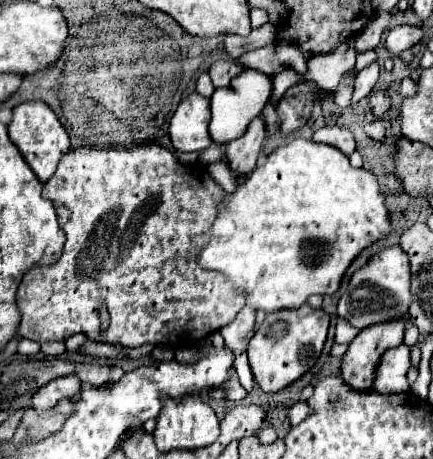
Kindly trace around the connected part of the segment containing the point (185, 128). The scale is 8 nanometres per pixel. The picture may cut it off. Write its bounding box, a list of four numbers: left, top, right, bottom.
[170,94,212,152]

